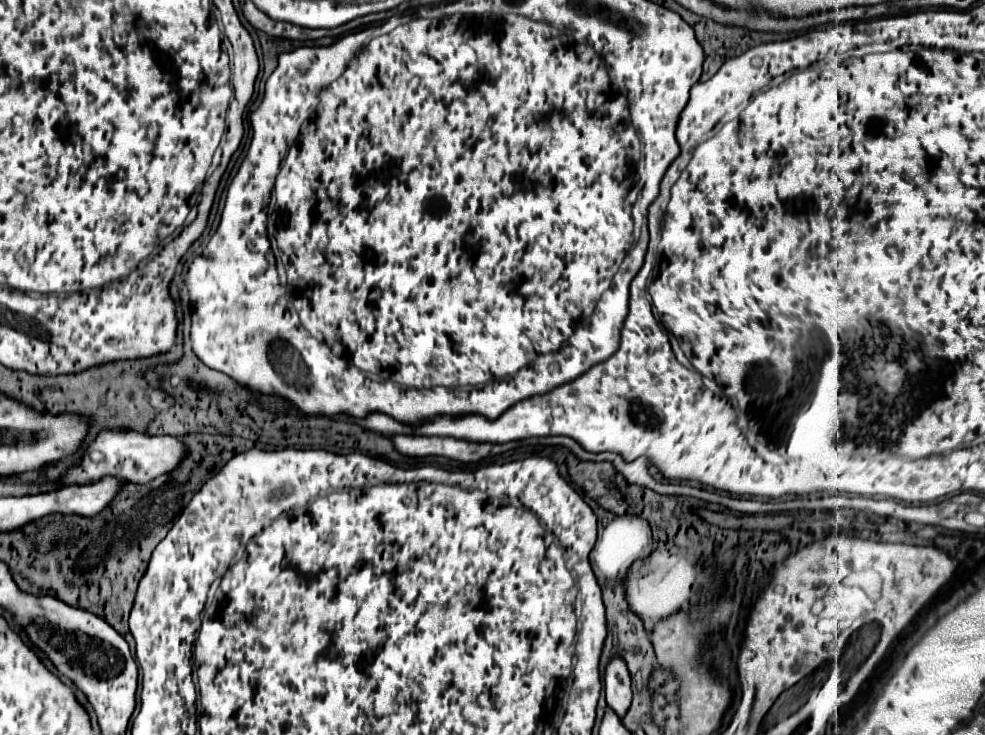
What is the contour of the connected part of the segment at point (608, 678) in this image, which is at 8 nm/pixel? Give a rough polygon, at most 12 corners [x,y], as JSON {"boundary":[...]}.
{"boundary":[[613,655],[605,667],[607,705],[623,717],[631,705],[627,663]]}

